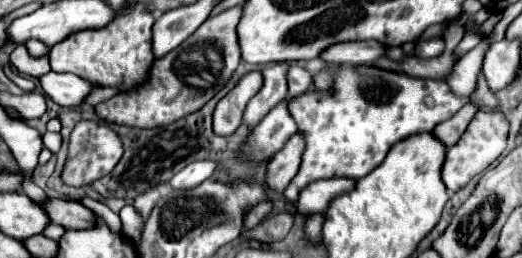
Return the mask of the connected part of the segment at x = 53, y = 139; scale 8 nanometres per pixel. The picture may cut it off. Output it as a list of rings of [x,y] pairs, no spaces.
[[[45,133],[45,135],[41,135],[41,139],[43,139],[43,145],[51,153],[57,153],[59,151],[59,147],[61,147],[61,135],[59,133]]]

